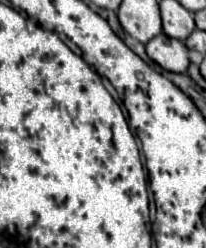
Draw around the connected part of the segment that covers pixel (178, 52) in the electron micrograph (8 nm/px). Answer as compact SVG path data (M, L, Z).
M164 33L156 35L148 45L146 45L148 57L158 63L162 69L172 71L172 73L186 73L190 61L188 61L188 49L182 41L166 37Z

